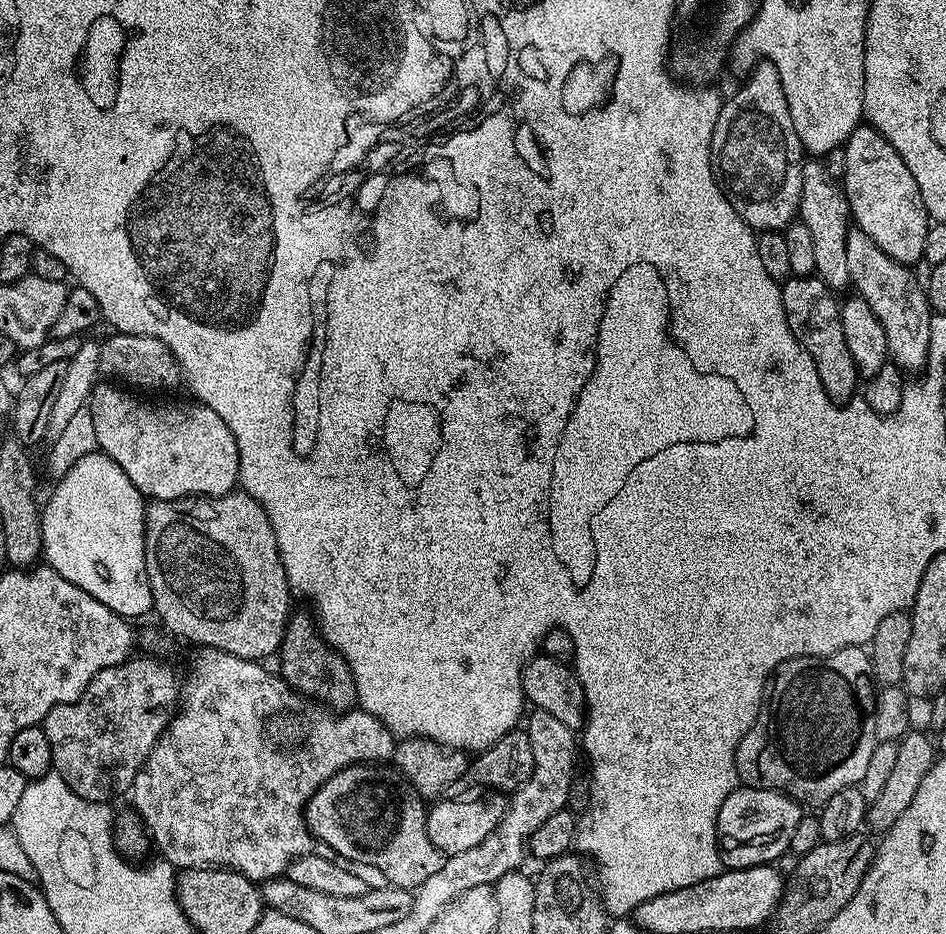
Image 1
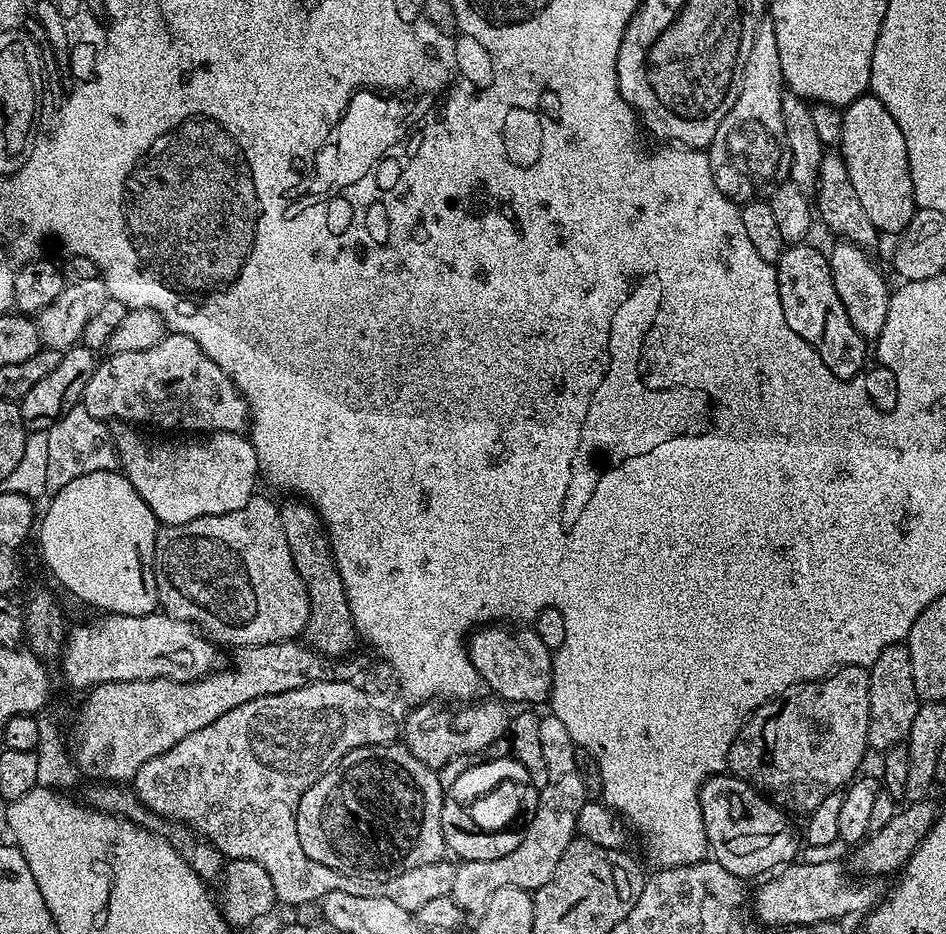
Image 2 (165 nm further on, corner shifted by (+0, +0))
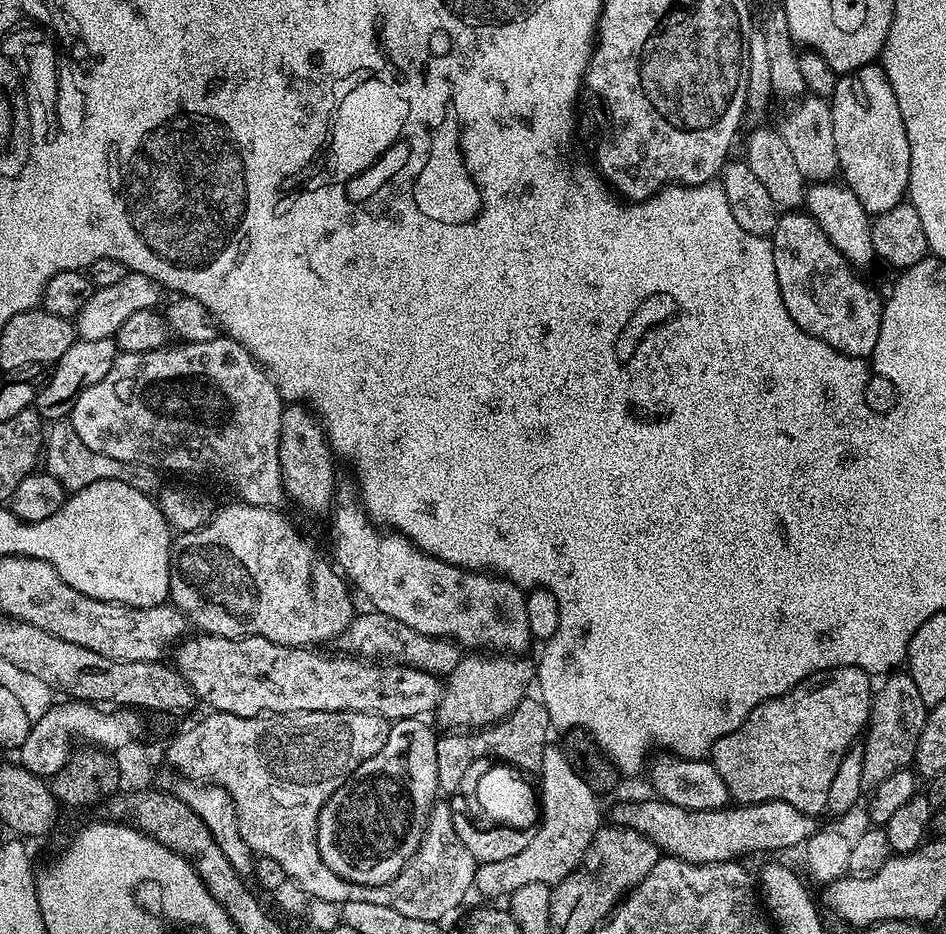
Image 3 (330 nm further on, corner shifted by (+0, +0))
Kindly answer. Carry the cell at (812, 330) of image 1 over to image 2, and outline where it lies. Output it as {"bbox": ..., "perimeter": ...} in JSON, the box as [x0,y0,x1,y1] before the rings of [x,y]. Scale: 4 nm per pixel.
{"bbox":[775,242,870,380],"perimeter":[[[805,242],[785,247],[775,263],[782,314],[786,314],[790,330],[814,346],[818,358],[826,362],[828,375],[850,380],[865,371],[869,363],[868,354],[870,358],[870,344],[858,334],[858,330],[854,330],[854,326],[850,326],[850,314],[846,314],[842,298],[838,298],[838,290],[834,290],[834,278],[830,278],[827,255],[810,245]]]}

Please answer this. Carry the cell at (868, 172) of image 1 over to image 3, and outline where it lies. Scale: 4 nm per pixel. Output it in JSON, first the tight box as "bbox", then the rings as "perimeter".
{"bbox":[830,62,910,218],"perimeter":[[[873,62],[843,73],[837,79],[830,103],[842,180],[854,190],[854,198],[862,202],[873,218],[905,203],[910,178],[910,142],[906,138],[902,110],[898,110],[898,98],[894,98],[894,90],[890,90],[884,69]]]}

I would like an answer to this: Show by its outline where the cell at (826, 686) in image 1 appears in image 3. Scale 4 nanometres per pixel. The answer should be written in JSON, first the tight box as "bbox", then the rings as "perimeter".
{"bbox":[710,668,872,817],"perimeter":[[[831,668],[806,677],[786,694],[762,701],[738,730],[718,738],[712,747],[710,763],[726,782],[729,797],[737,805],[781,800],[819,817],[828,807],[830,782],[838,774],[838,765],[867,729],[872,680],[861,668]]]}

